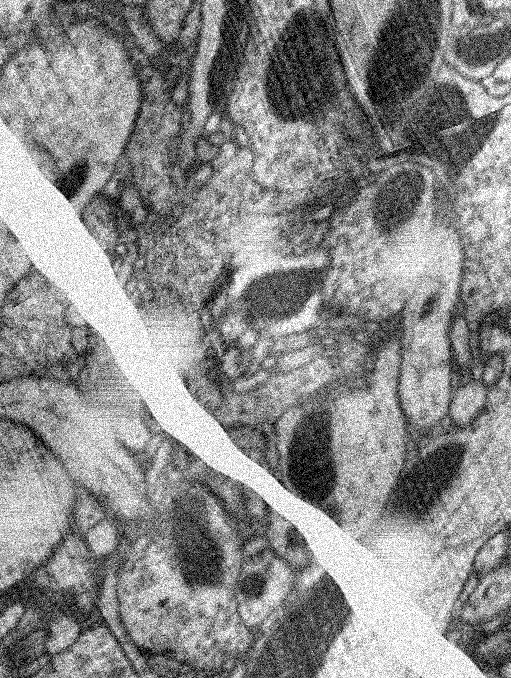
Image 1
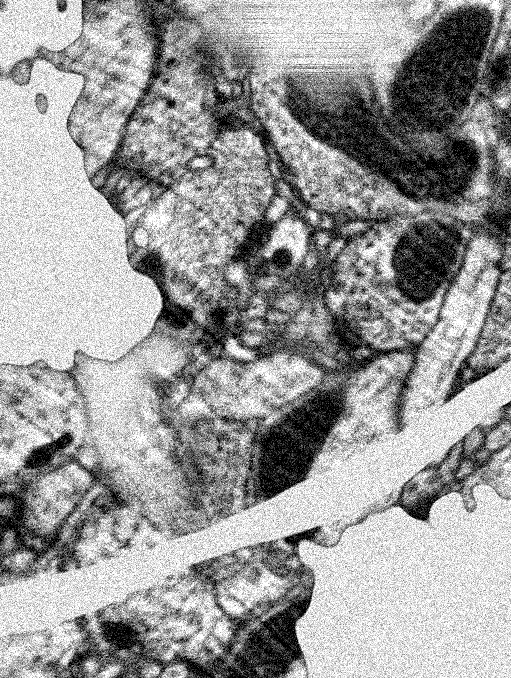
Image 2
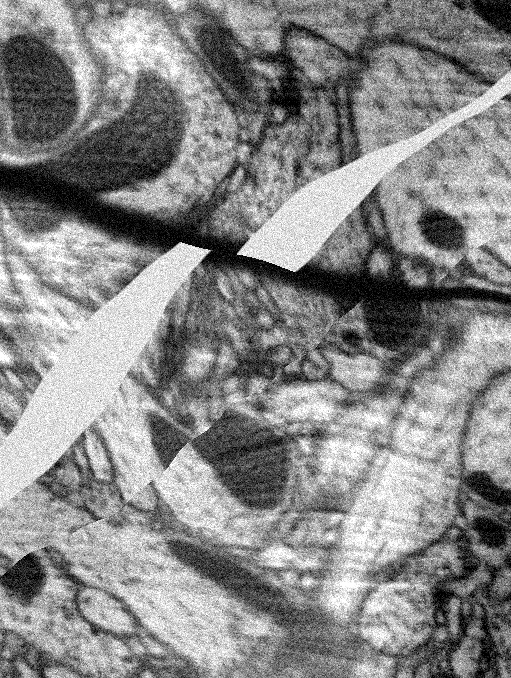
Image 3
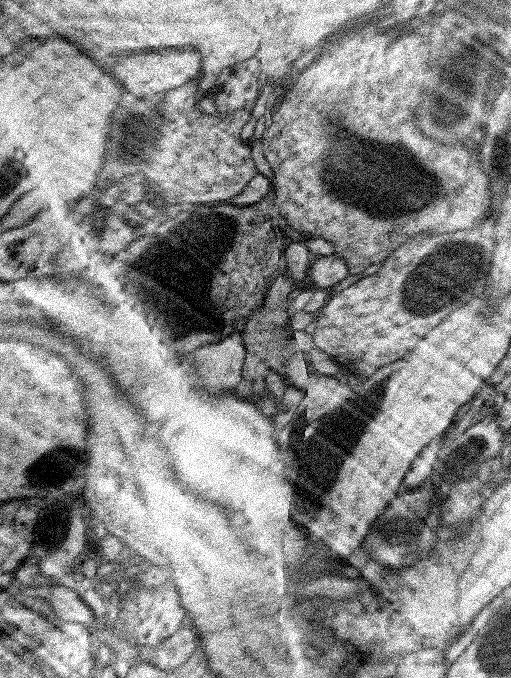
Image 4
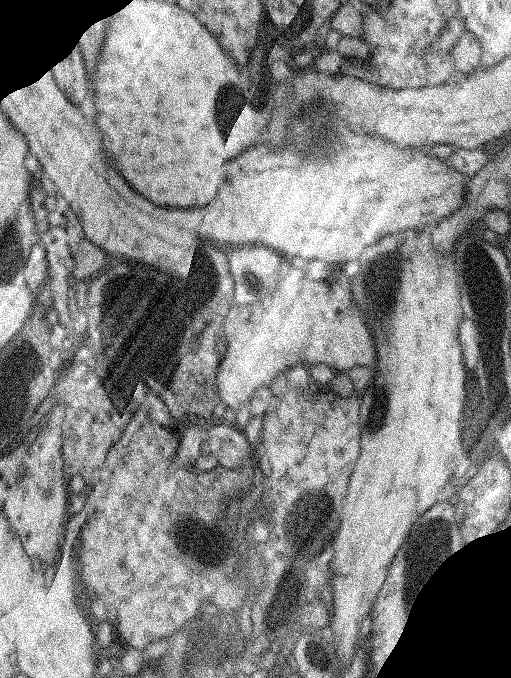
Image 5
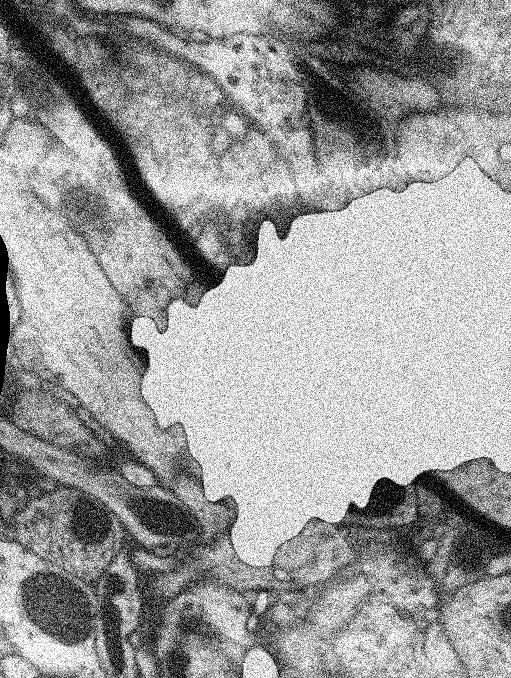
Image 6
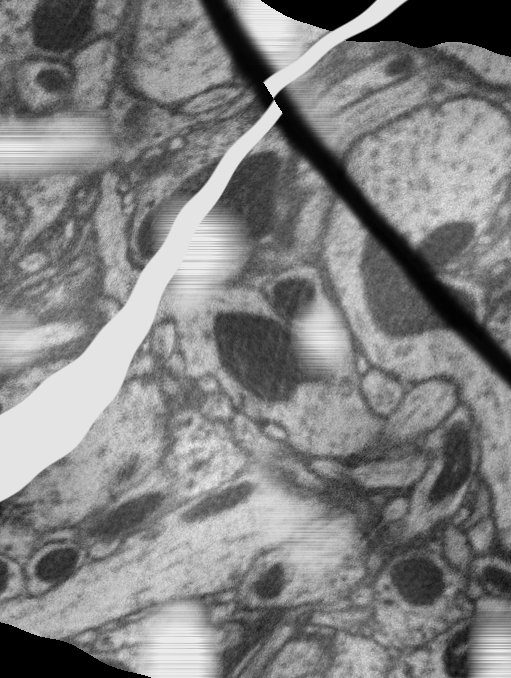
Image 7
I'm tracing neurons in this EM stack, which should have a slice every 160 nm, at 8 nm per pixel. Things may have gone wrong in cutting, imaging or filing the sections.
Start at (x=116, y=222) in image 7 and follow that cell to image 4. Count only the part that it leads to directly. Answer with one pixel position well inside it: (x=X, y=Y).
(x=273, y=343)

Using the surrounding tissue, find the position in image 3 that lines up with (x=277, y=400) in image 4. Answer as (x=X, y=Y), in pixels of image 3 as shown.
(x=290, y=402)

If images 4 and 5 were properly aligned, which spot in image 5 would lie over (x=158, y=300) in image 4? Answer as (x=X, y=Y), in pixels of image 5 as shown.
(x=150, y=300)

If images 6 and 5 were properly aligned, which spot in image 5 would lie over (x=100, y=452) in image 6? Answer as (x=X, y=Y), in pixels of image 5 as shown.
(x=478, y=378)

